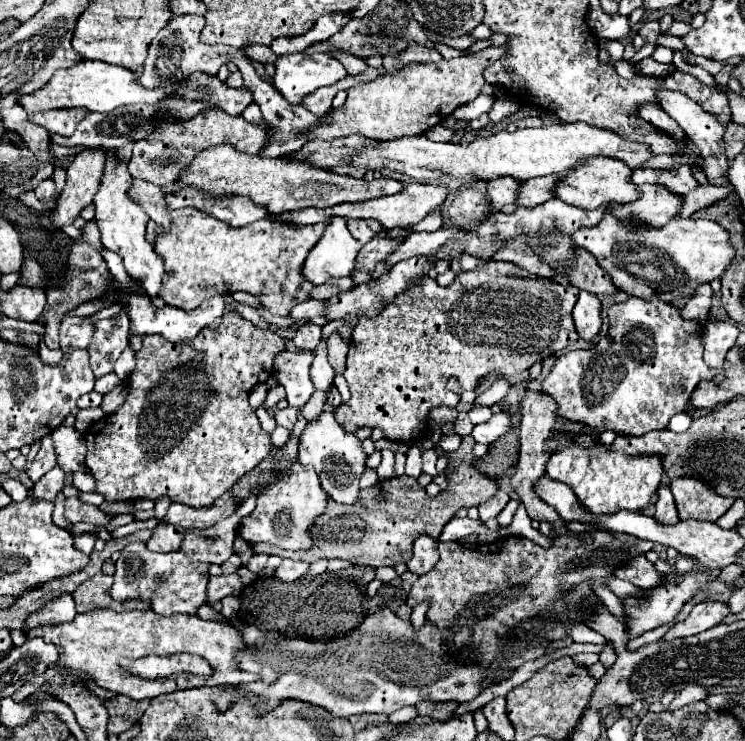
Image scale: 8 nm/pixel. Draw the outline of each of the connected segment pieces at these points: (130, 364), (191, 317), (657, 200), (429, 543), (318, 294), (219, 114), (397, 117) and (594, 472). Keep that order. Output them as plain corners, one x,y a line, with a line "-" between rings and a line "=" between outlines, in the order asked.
128,344
128,347
126,347
114,363
113,372
123,381
129,377
130,373
135,369
135,366
136,354
130,344
=
128,295
128,307
130,307
130,321
132,321
134,333
138,333
138,335
162,335
170,343
194,339
204,327
216,329
220,325
222,317
228,313
224,295
214,295
210,299
204,299
192,311
184,311
184,309
176,309
176,307
168,307
168,305
158,309
158,307
152,305
148,295
=
638,185
640,197
632,203
610,203
610,213
620,223
634,227
664,227
682,205
680,195
672,195
664,185
=
428,535
418,537
414,541
414,555
408,561
408,571
414,575
422,575
422,573
428,573
436,563
438,563
436,541
430,539
=
330,281
330,283
324,283
324,285
314,287
314,289
310,291
310,299
318,299
318,301
322,301
322,299
332,297
332,293
334,293
334,295
338,295
338,293
340,293
340,289
338,289
336,281
=
208,107
206,115
196,115
184,123
164,123
158,131
154,131
152,137
138,141
132,149
132,157
128,161
128,171
132,177
150,181
154,185
162,183
174,183
178,179
178,167
182,163
188,163
200,149
214,147
214,145
234,145
242,153
256,155
262,149
262,143
266,143
266,125
258,123
252,125
244,121
240,115
232,117
220,107
=
506,45
488,47
484,51
472,53
468,57
458,57
444,61
444,67
436,63
428,65
410,65
406,71
398,75
384,75
370,83
360,83
348,89
348,99
344,109
332,109
328,115
334,115
334,123
330,127
322,127
322,131
314,131
310,139
332,141
336,137
348,135
364,135
368,139
396,139
402,135
422,135
440,123
440,115
448,117
454,109
464,103
470,103
480,95
480,87
486,84
482,71
502,59
508,53
=
574,435
574,445
566,447
566,451
560,451
558,455
552,455
548,463
550,463
550,479
566,483
574,491
578,503
592,515
614,515
624,509
642,511
650,503
652,495
658,491
662,479
662,463
658,463
658,459
630,459
630,455
608,453
598,447
598,439
594,439
592,435

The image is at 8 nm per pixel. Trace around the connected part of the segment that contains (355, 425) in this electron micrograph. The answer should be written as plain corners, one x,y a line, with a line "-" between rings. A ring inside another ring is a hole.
478,267
474,271
468,271
468,273
462,273
458,275
448,287
440,287
432,277
428,275
422,275
418,277
418,281
410,287
406,287
400,295
396,295
396,299
374,319
358,319
354,331
352,331
352,343
350,343
350,351
348,351
348,363
346,363
346,371
344,371
344,379
348,381
348,387
350,387
350,393
352,393
352,399
348,403
348,407
344,407
344,429
348,433
356,433
358,429
362,427
380,427
384,433
386,433
386,439
390,441
410,441
410,443
416,443
424,437
428,437
428,413
432,407
436,405
448,405
448,407
456,407
458,405
458,399
460,395
450,391
448,389
448,379
450,377
456,377
458,385
462,389
474,389
478,385
478,381
488,375
488,373
498,373
498,375
516,375
516,373
522,373
522,371
528,371
534,363
554,355
556,351
562,351
566,349
568,345
576,343
578,341
578,335
576,335
576,329
574,329
574,321
572,321
572,307
576,305
576,299
578,299
578,289
572,287
572,285
564,285
560,281
548,281
548,279
526,279
526,277
514,277
514,275
490,275
486,273
484,267
-
468,347
470,355
466,357
466,365
464,365
464,349

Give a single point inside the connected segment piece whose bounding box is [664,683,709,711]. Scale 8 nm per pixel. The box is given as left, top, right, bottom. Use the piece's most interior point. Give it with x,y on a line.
690,693

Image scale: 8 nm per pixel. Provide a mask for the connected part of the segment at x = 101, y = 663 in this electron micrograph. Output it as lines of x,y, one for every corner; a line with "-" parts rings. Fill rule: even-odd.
94,609
82,615
76,615
70,623
56,623
56,625
40,625
32,629
26,637
42,637
46,643
54,643
60,651
60,659
56,665
72,667
86,671
94,677
98,687
104,687
114,693
128,695
132,699
152,699
162,693
190,689
197,687
222,687
222,685
236,685
254,681
256,675
244,673
236,669
234,655
236,651
244,649
244,639
240,633
224,623
210,623
200,617
188,615
154,615
154,611
110,611
110,609
-
172,653
196,653
210,661
214,667
214,675
195,676
180,674
176,677
148,681
130,675
118,667
120,657
140,659
146,655
172,655

